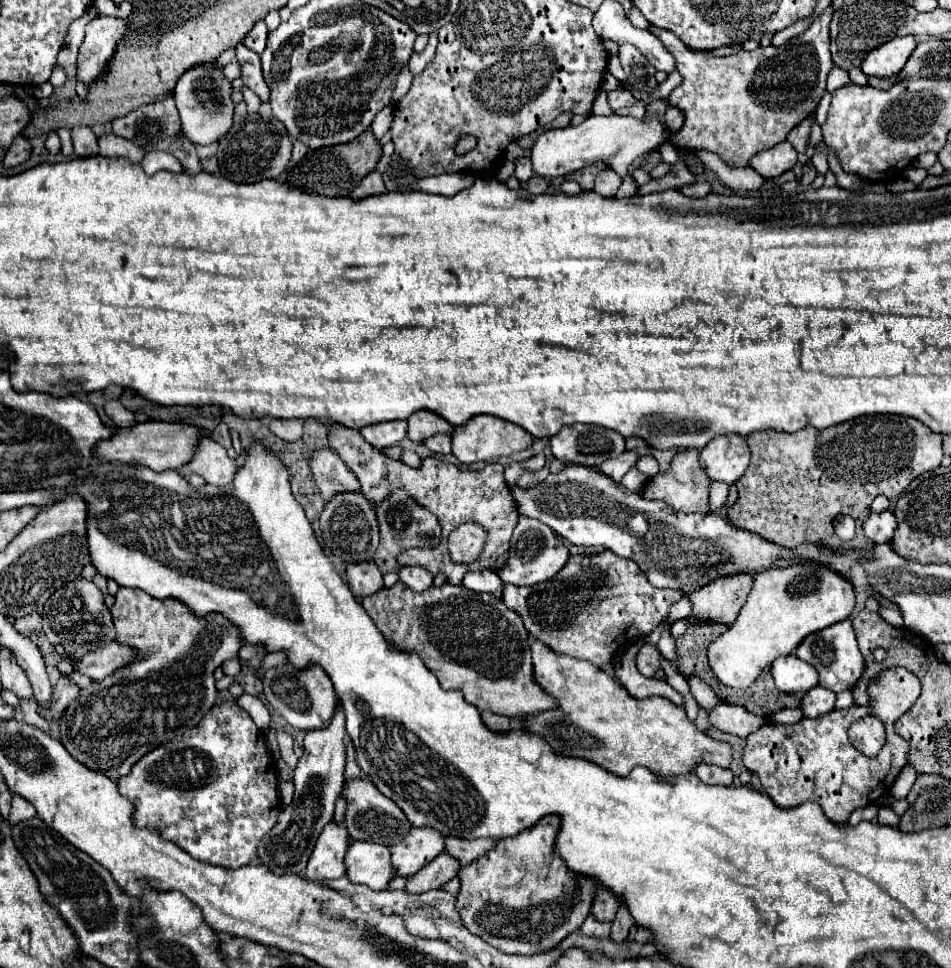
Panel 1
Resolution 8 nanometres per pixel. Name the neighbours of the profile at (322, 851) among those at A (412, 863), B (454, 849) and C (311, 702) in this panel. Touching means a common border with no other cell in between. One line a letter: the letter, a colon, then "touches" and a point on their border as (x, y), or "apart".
A: apart
B: apart
C: apart

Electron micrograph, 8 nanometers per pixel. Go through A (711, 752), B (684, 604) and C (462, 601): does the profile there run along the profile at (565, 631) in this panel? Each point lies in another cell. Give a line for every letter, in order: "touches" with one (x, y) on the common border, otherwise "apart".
A: touches (566, 654)
B: touches (672, 604)
C: touches (519, 616)

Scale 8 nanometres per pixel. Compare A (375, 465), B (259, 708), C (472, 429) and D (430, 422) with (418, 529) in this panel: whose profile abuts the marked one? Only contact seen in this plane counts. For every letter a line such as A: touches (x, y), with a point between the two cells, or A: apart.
A: touches (425, 510)
B: apart
C: apart
D: apart

